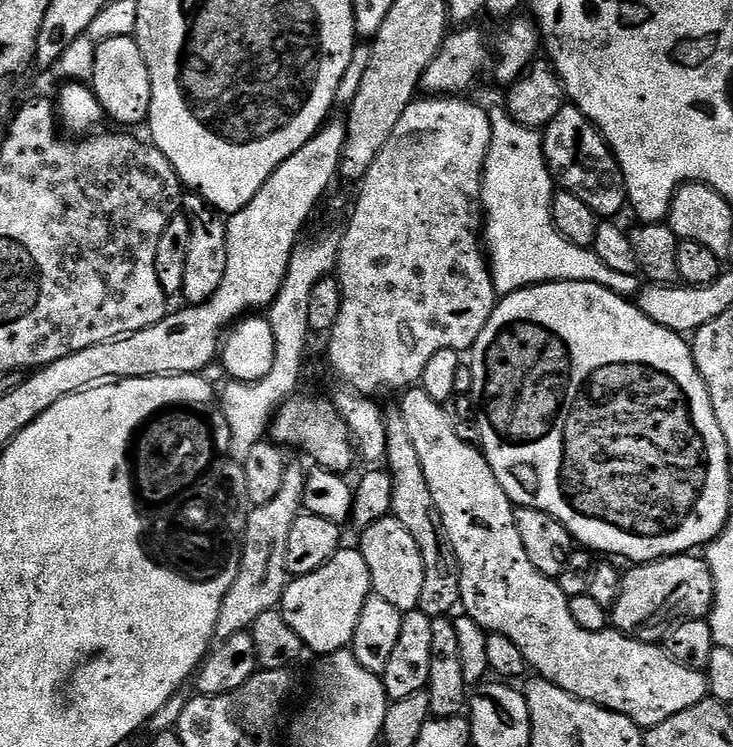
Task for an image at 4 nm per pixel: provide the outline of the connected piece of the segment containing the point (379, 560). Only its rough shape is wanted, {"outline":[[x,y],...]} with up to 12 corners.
{"outline":[[389,515],[359,533],[375,595],[419,609],[422,550]]}

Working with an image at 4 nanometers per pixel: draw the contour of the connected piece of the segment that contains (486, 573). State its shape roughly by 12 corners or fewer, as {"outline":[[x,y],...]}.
{"outline":[[418,386],[398,411],[463,615],[642,730],[709,699],[661,645],[582,630],[483,451]]}

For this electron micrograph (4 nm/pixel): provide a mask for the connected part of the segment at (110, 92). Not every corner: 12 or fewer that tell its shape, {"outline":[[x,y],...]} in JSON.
{"outline":[[135,36],[96,45],[90,81],[113,125],[143,125],[150,66]]}

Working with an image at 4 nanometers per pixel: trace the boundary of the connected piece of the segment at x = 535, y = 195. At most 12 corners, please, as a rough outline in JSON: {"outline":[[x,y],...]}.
{"outline":[[503,107],[480,191],[501,297],[590,282],[642,284],[574,246],[552,221],[541,133]]}

